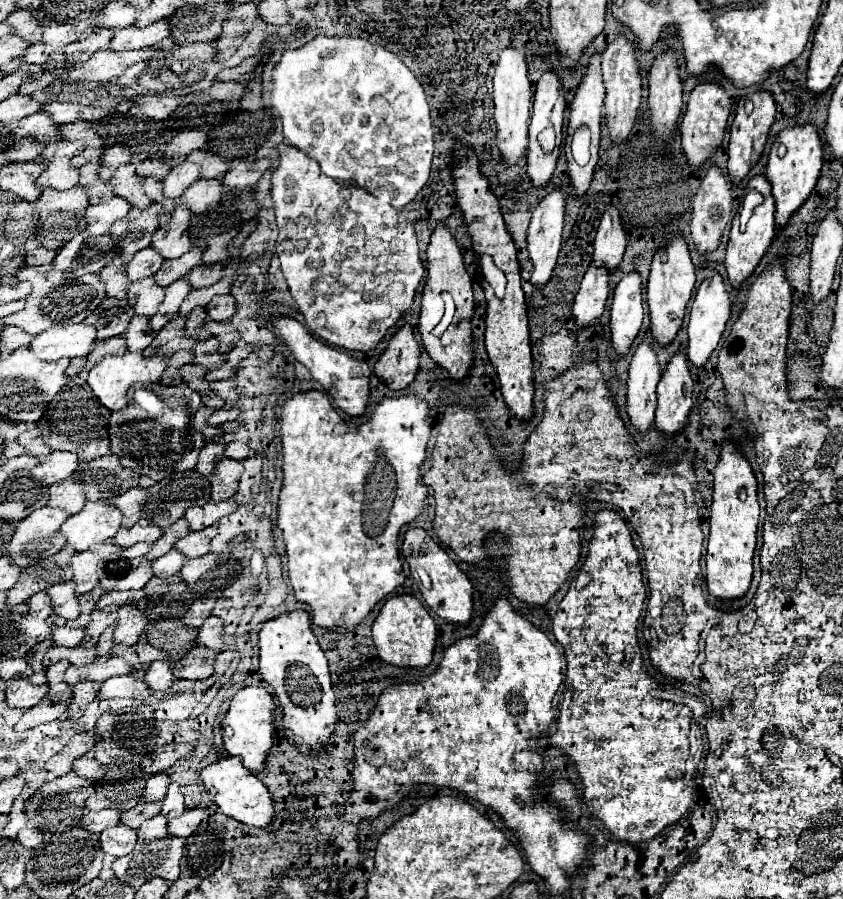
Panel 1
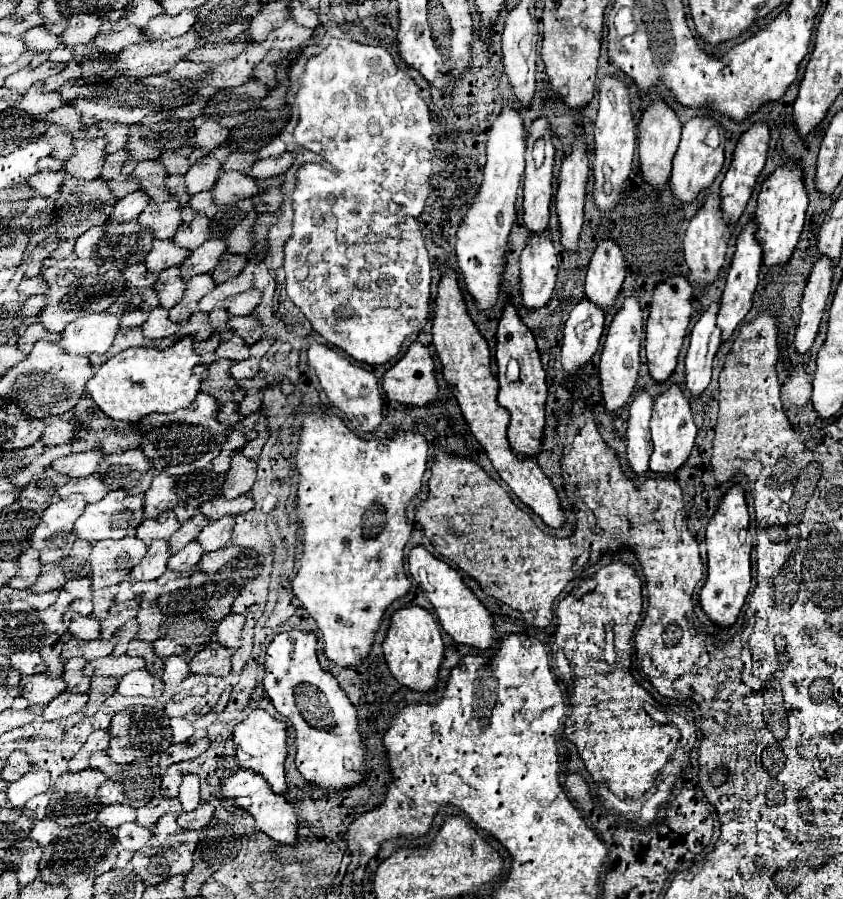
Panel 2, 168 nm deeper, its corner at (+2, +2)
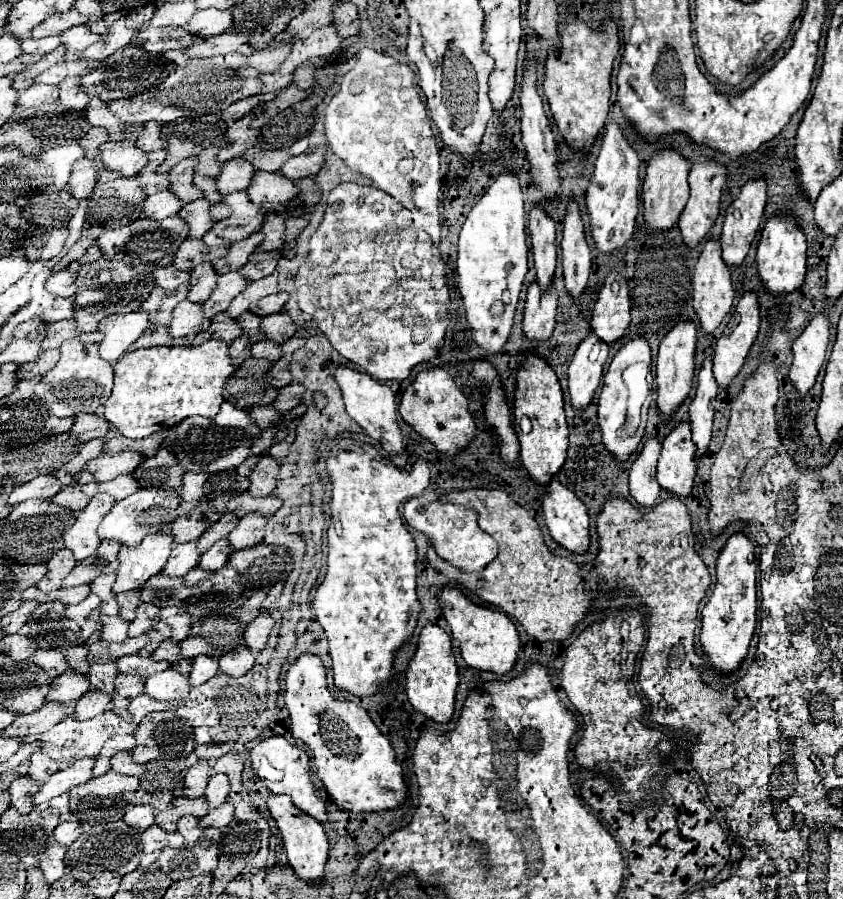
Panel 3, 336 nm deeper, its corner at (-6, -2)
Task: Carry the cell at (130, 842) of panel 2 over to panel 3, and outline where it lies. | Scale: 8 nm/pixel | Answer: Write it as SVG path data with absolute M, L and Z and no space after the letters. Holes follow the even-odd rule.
M158 825L150 827L146 833L144 833L144 843L146 843L146 853L152 853L152 851L160 851L162 847L166 845L172 845L172 847L180 847L184 843L184 837L180 833L166 833L164 829L160 829Z

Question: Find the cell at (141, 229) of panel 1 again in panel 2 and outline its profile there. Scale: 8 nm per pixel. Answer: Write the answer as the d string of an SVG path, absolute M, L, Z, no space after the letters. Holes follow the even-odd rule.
M168 199L160 205L150 203L142 215L138 215L138 223L142 223L144 229L152 233L154 239L172 239L176 235L180 219L180 203L178 199Z

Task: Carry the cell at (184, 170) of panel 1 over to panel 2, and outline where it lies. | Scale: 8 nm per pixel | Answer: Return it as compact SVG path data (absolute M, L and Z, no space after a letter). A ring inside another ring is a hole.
M202 157L200 163L194 163L188 173L184 173L186 193L196 195L200 191L208 191L220 175L220 161L214 157Z

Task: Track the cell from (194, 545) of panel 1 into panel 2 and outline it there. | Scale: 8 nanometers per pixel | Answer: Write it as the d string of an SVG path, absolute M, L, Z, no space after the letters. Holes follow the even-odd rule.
M222 517L222 519L206 525L206 529L200 531L196 541L202 545L204 551L216 551L216 549L228 545L232 527L234 527L234 519L232 517Z

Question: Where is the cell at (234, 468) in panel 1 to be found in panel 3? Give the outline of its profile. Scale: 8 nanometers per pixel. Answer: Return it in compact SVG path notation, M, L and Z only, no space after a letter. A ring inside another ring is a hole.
M270 455L262 457L258 461L258 465L254 467L252 475L250 475L250 489L248 493L254 497L264 497L264 495L272 495L274 487L276 487L276 479L278 479L278 471L280 471L280 463L276 459L272 459Z

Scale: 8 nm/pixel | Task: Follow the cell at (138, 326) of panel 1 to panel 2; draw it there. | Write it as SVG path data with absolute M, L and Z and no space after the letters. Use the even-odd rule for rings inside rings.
M156 307L154 311L150 311L148 319L140 329L148 339L164 339L174 335L178 331L178 325L168 319L168 311L164 311L162 307Z

